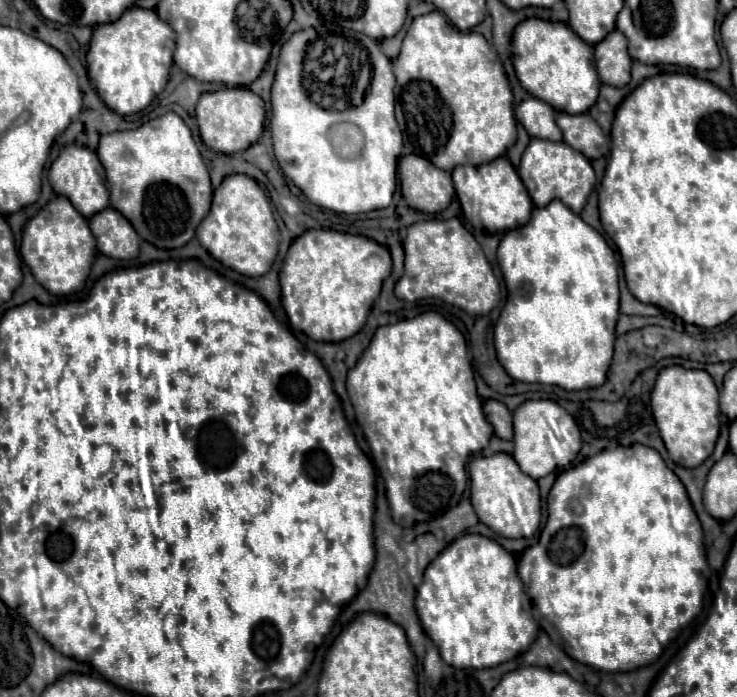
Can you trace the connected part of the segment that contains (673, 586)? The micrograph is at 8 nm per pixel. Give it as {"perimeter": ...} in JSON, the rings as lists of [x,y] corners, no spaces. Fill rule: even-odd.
{"perimeter":[[[632,444],[632,446],[608,448],[608,450],[602,450],[600,454],[594,454],[590,458],[586,458],[576,468],[570,468],[570,470],[562,472],[556,478],[552,490],[548,494],[548,522],[546,522],[546,526],[540,534],[540,542],[528,547],[528,550],[522,552],[522,556],[518,560],[518,574],[520,574],[520,578],[526,586],[526,592],[528,592],[532,604],[534,604],[532,608],[533,617],[536,608],[538,619],[535,620],[545,630],[549,638],[551,639],[553,636],[556,644],[570,658],[574,658],[582,664],[594,666],[596,670],[626,672],[626,670],[634,670],[634,668],[650,664],[650,660],[656,660],[660,656],[664,646],[678,634],[678,630],[684,628],[686,624],[690,624],[690,620],[700,613],[704,595],[704,582],[706,582],[706,576],[708,576],[708,570],[706,570],[708,562],[706,562],[704,544],[702,544],[702,526],[698,522],[696,512],[692,510],[692,504],[688,500],[688,494],[686,494],[682,482],[664,464],[662,456],[654,448],[648,448],[644,444]],[[636,612],[642,614],[642,618],[638,618],[638,622],[642,620],[642,624],[630,624],[628,622],[628,626],[626,626],[626,616],[630,620],[630,614],[636,614]]]}

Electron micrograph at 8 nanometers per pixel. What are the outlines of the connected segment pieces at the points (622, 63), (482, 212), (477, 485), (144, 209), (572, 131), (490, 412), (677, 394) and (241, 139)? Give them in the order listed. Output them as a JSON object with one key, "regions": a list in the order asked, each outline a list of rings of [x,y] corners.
{"regions":[[[[612,30],[594,46],[596,70],[604,84],[626,86],[630,82],[630,64],[632,58],[626,50],[626,36],[620,30]]],[[[504,156],[480,166],[456,166],[452,170],[452,182],[464,218],[474,228],[484,228],[488,232],[504,232],[510,228],[520,228],[522,224],[526,224],[526,220],[530,220],[534,204],[514,166]]],[[[510,454],[474,456],[468,464],[470,472],[470,500],[478,520],[490,526],[496,534],[506,538],[530,538],[542,520],[540,488],[534,478],[526,476]]],[[[168,112],[156,120],[142,124],[140,128],[104,134],[100,138],[96,152],[106,170],[110,204],[118,208],[118,212],[122,212],[130,220],[130,224],[134,224],[134,230],[146,242],[154,244],[156,248],[170,250],[170,248],[184,246],[194,236],[196,226],[210,210],[212,184],[210,184],[208,168],[198,152],[198,146],[192,140],[192,132],[178,114]]],[[[564,114],[556,116],[556,124],[564,134],[564,142],[578,148],[588,160],[608,156],[610,138],[600,130],[600,126],[590,118],[590,114]]],[[[486,400],[484,414],[494,426],[494,434],[504,440],[512,440],[512,412],[500,400]]],[[[668,366],[660,370],[656,384],[652,388],[652,414],[666,444],[666,450],[678,466],[696,468],[714,450],[720,434],[720,408],[718,408],[718,388],[708,372],[688,370],[682,366]]],[[[224,88],[216,92],[206,92],[196,104],[196,120],[200,126],[200,136],[208,148],[222,154],[234,154],[246,150],[254,144],[264,130],[264,102],[260,96],[248,88]]]]}

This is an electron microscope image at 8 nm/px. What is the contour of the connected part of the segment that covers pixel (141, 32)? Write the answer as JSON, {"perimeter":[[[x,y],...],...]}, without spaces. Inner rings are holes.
{"perimeter":[[[136,6],[126,10],[116,22],[94,28],[86,54],[88,78],[110,110],[122,116],[140,112],[164,90],[172,66],[174,38],[170,24],[160,20],[154,10]]]}

